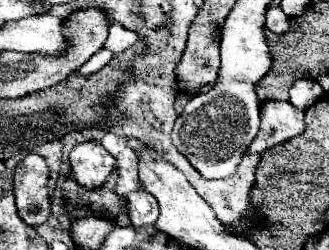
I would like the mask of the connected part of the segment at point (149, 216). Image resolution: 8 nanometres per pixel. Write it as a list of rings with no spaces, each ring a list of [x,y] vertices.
[[[135,191],[127,195],[127,201],[129,201],[129,219],[135,229],[157,221],[159,213],[157,213],[157,201],[153,199],[153,195],[145,191]]]

